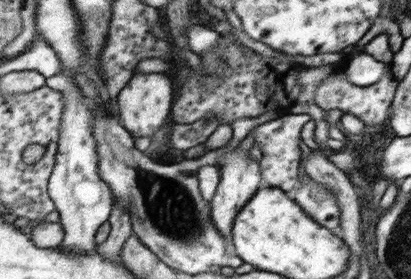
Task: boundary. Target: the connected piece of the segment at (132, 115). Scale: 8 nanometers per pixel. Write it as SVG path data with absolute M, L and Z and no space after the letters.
M136 73L119 91L114 105L123 127L132 136L138 138L138 136L152 136L164 124L164 120L168 118L170 102L172 102L172 86L170 86L170 80L166 78L166 74Z

